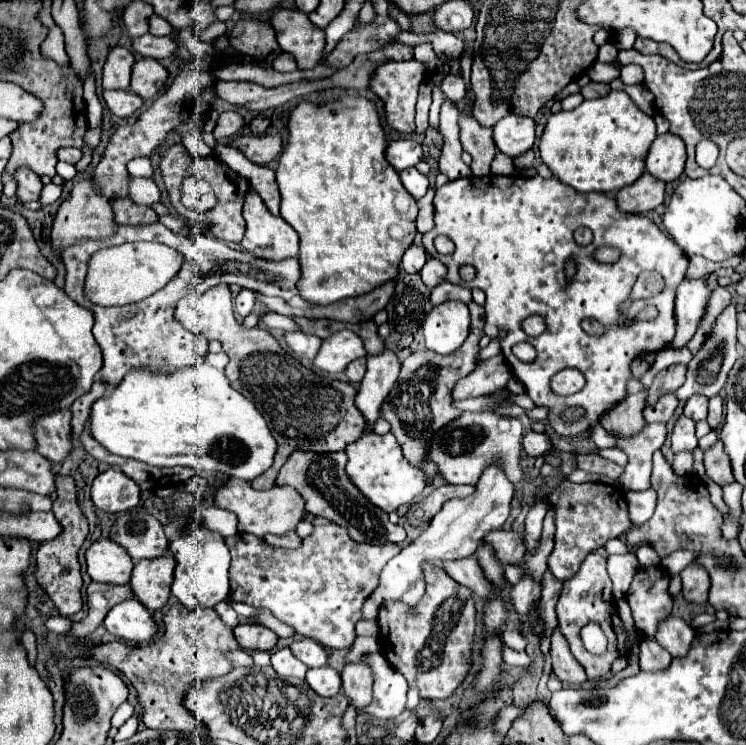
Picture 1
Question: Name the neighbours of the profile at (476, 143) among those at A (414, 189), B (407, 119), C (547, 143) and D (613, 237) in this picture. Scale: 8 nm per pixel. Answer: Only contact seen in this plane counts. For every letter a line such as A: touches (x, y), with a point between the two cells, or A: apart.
A: apart
B: apart
C: apart
D: touches (481, 176)

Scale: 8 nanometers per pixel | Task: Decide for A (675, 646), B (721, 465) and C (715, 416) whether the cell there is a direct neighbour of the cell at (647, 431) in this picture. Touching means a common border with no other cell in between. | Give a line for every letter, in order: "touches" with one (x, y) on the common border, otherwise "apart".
A: apart
B: apart
C: apart

